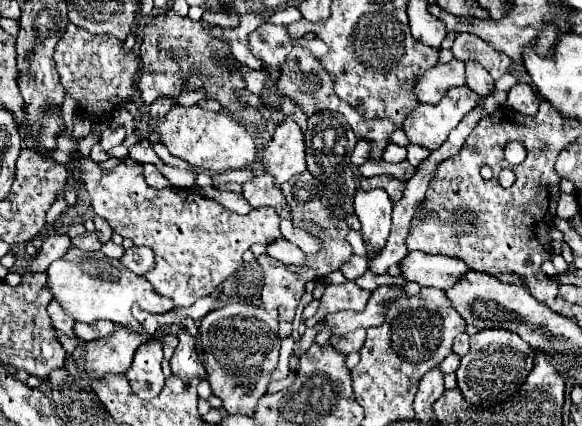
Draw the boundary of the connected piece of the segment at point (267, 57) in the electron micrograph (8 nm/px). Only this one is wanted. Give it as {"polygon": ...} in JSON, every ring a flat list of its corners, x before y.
{"polygon":[[264,23,250,35,252,53,268,67,280,67,286,55,292,51,294,41,288,35,288,29,282,25]]}

